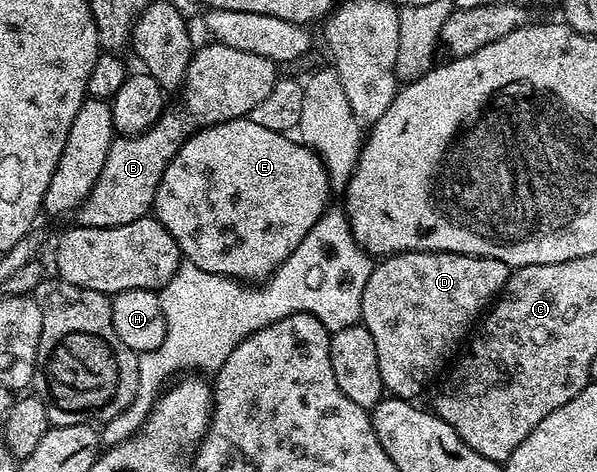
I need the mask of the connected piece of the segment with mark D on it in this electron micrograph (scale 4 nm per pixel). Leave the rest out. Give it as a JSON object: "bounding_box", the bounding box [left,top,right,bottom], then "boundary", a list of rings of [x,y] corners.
{"bounding_box":[361,251,512,401],"boundary":[[[396,251],[380,263],[383,264],[380,267],[378,264],[373,279],[375,303],[364,301],[361,305],[361,323],[373,336],[373,345],[377,345],[377,365],[381,365],[384,388],[396,399],[411,401],[416,398],[414,395],[422,393],[423,386],[434,377],[435,370],[446,361],[447,354],[463,338],[468,338],[467,330],[476,326],[485,308],[502,291],[512,268],[505,261],[484,255],[462,255],[452,251]]]}

